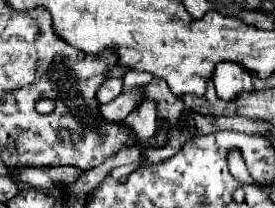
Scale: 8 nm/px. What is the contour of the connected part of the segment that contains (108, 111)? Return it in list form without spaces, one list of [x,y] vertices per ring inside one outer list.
[[[133,88],[125,94],[119,94],[113,102],[109,104],[101,104],[99,106],[99,114],[105,122],[121,122],[125,120],[125,116],[135,110],[141,104],[141,90]]]

